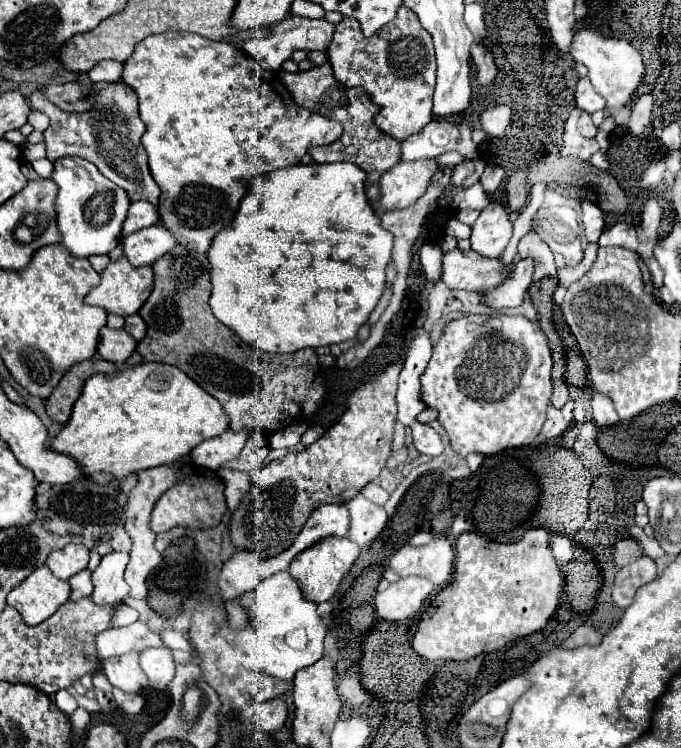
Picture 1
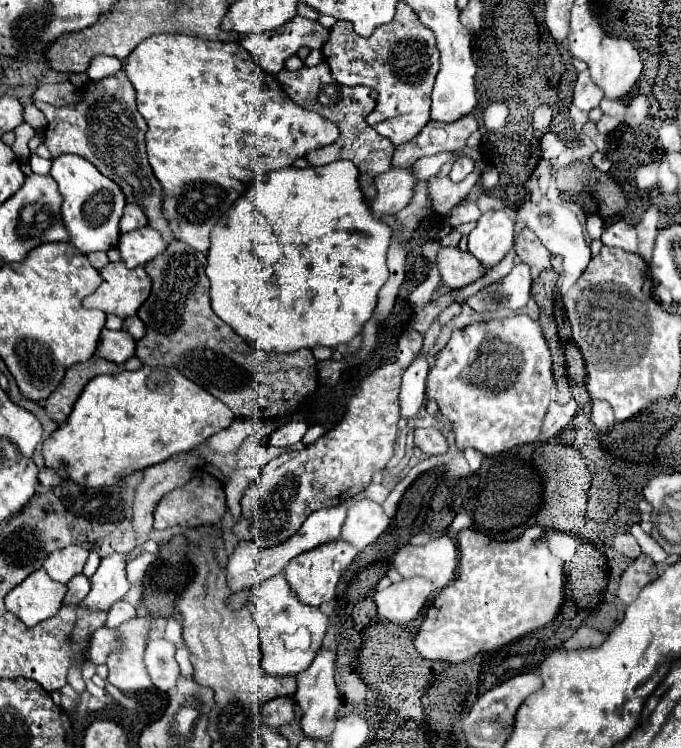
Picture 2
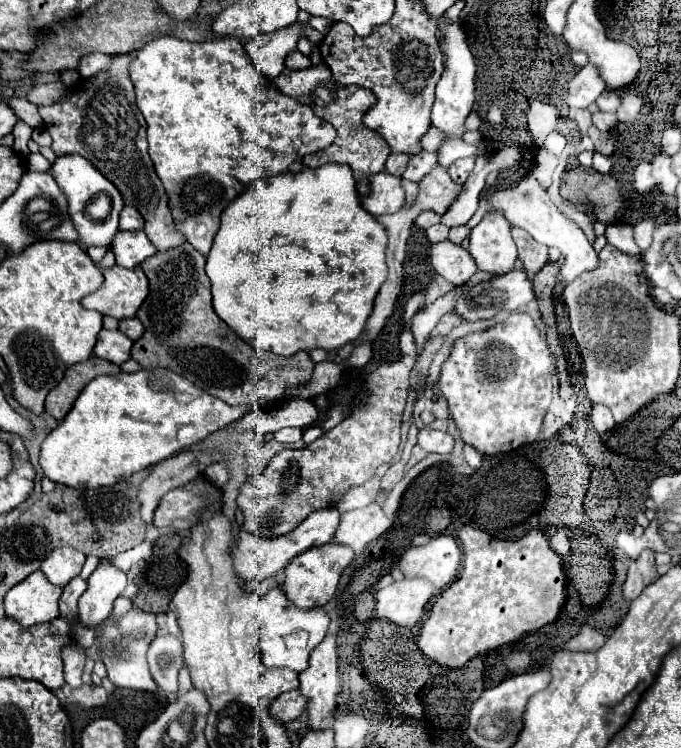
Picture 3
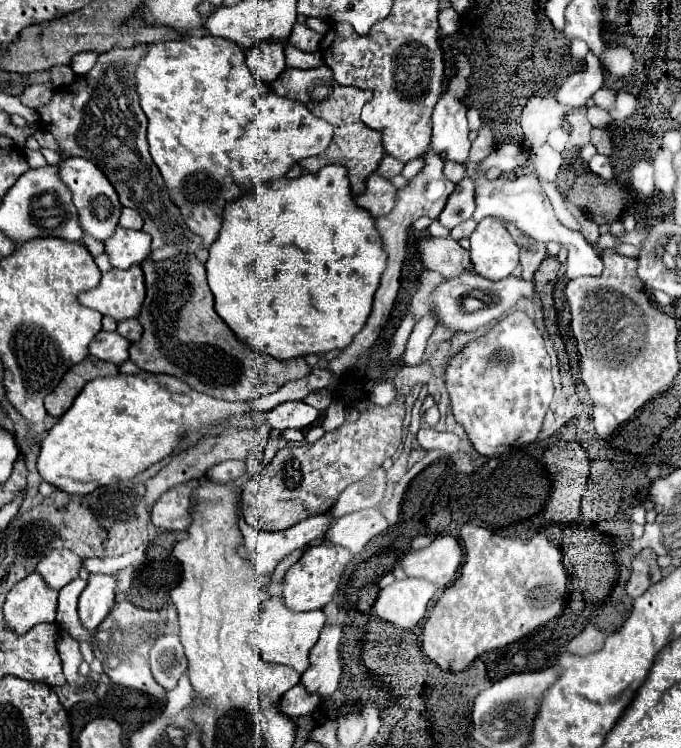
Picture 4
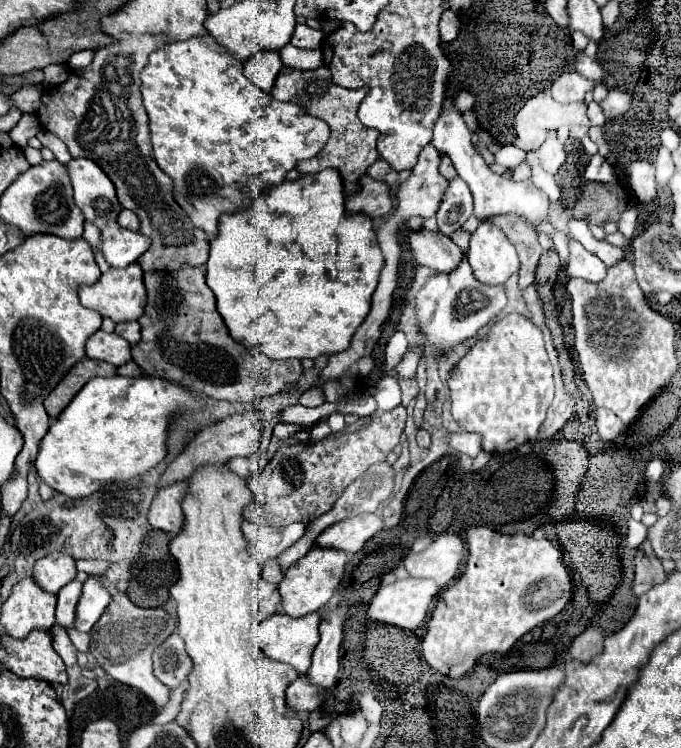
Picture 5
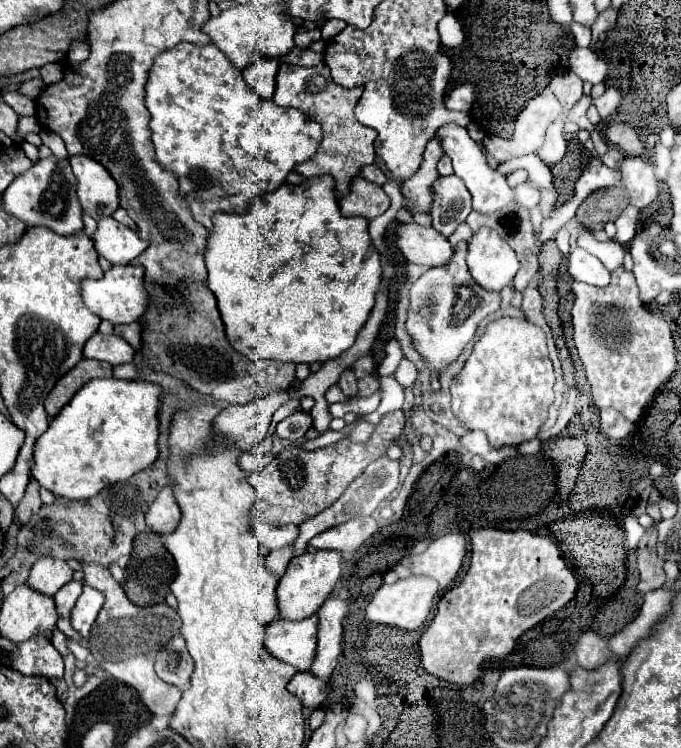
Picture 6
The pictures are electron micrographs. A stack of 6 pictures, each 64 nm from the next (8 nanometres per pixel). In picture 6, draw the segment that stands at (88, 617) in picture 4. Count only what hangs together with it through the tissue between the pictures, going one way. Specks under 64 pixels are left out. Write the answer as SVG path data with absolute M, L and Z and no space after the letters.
M84 586L84 592L80 594L80 598L78 598L78 602L76 602L76 606L74 606L72 614L70 614L70 624L72 624L72 628L74 628L84 640L88 640L90 628L92 628L98 612L100 612L100 608L102 608L102 604L104 604L104 596L102 596L98 590L94 590L94 588L90 588L90 586Z

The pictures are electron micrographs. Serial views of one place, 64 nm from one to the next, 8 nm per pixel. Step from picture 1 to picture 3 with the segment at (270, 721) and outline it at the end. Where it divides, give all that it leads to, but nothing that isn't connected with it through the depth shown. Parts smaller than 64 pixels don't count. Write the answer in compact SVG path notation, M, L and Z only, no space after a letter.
M292 690L288 694L282 694L270 706L270 714L274 718L278 718L280 722L290 722L290 720L298 718L304 710L306 710L306 698L302 698L300 690Z

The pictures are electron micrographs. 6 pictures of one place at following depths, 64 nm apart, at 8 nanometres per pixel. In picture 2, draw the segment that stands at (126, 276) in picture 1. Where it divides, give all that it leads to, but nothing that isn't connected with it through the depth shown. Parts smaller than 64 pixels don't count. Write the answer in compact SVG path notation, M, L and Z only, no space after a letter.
M124 262L106 264L100 270L100 276L102 284L82 302L82 306L98 308L120 318L134 316L152 288L152 282L142 266L130 270Z

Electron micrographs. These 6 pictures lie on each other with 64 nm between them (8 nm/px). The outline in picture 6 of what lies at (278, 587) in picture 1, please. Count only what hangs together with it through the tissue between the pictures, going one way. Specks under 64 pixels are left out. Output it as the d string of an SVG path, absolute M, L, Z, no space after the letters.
M310 616L306 620L290 622L278 620L266 626L264 644L268 652L304 672L310 670L316 650L316 634L318 634L318 618Z

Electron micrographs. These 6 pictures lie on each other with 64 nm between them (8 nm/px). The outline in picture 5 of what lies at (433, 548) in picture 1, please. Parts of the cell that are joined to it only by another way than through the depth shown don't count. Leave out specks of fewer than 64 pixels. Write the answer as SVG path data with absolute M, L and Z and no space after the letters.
M440 534L430 548L420 554L408 554L404 566L414 578L432 578L440 588L446 588L464 558L464 540L456 534Z

